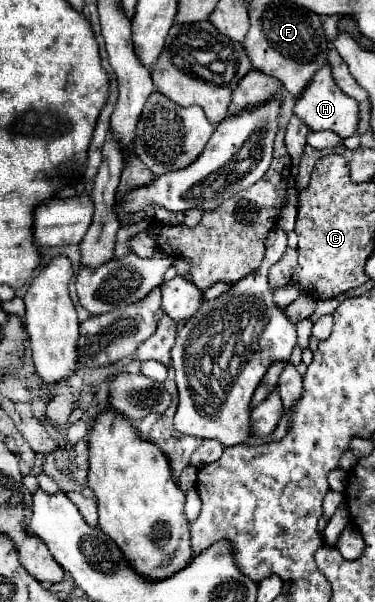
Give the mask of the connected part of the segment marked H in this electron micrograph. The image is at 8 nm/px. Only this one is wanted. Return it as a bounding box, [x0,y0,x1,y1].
[294,64,358,136]

